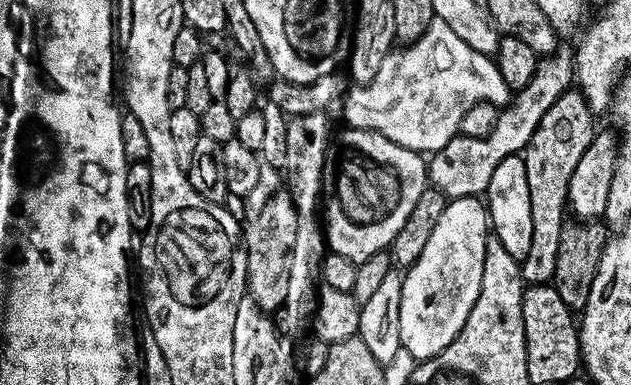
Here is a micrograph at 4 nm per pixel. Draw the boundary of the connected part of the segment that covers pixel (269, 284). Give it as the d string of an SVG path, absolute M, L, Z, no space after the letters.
M281 190L267 202L263 212L248 225L250 228L247 228L243 236L247 254L247 294L262 310L270 314L277 308L286 306L298 221L293 199L288 191Z

